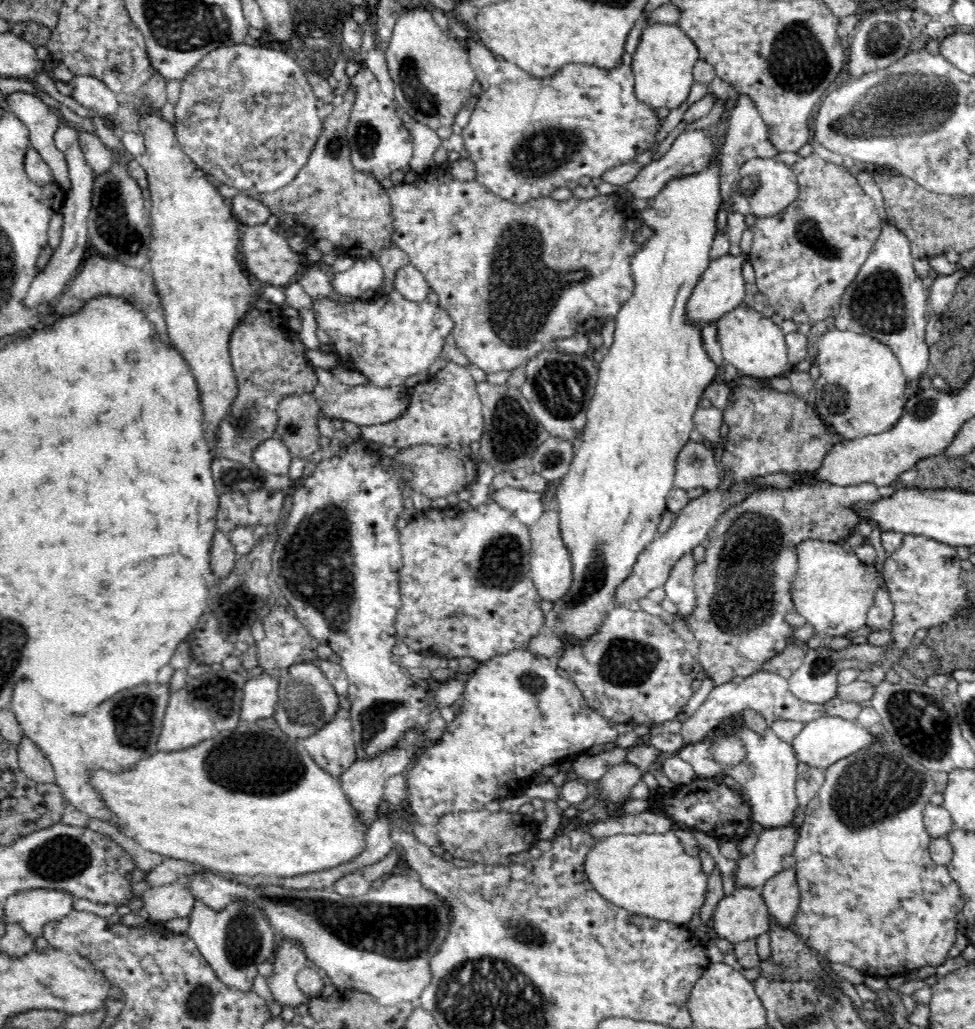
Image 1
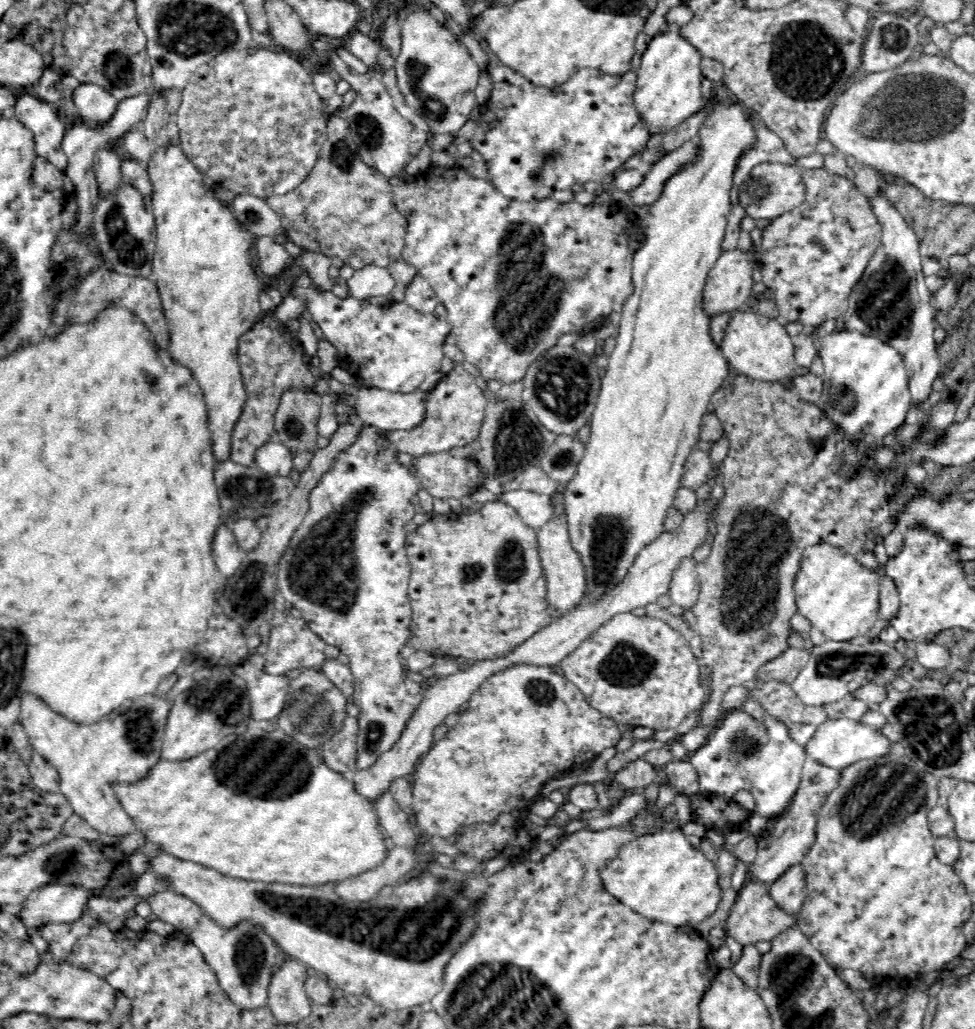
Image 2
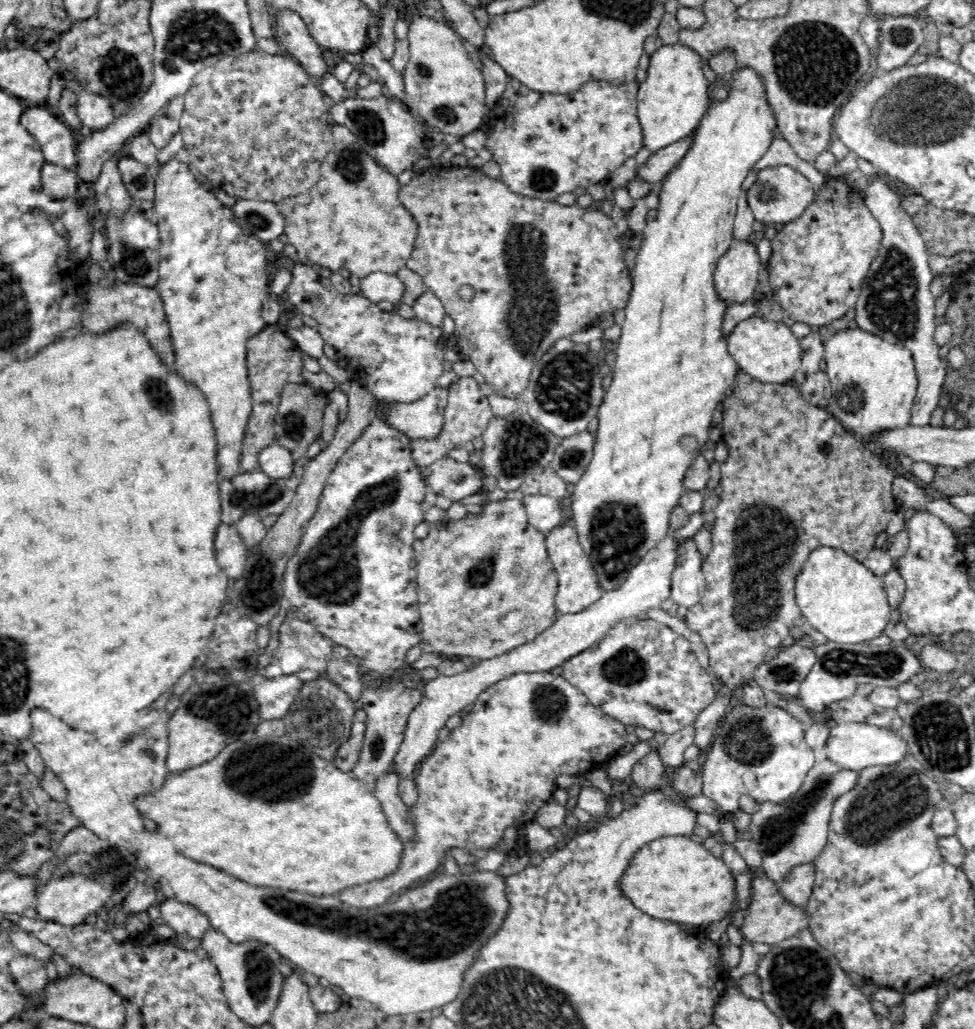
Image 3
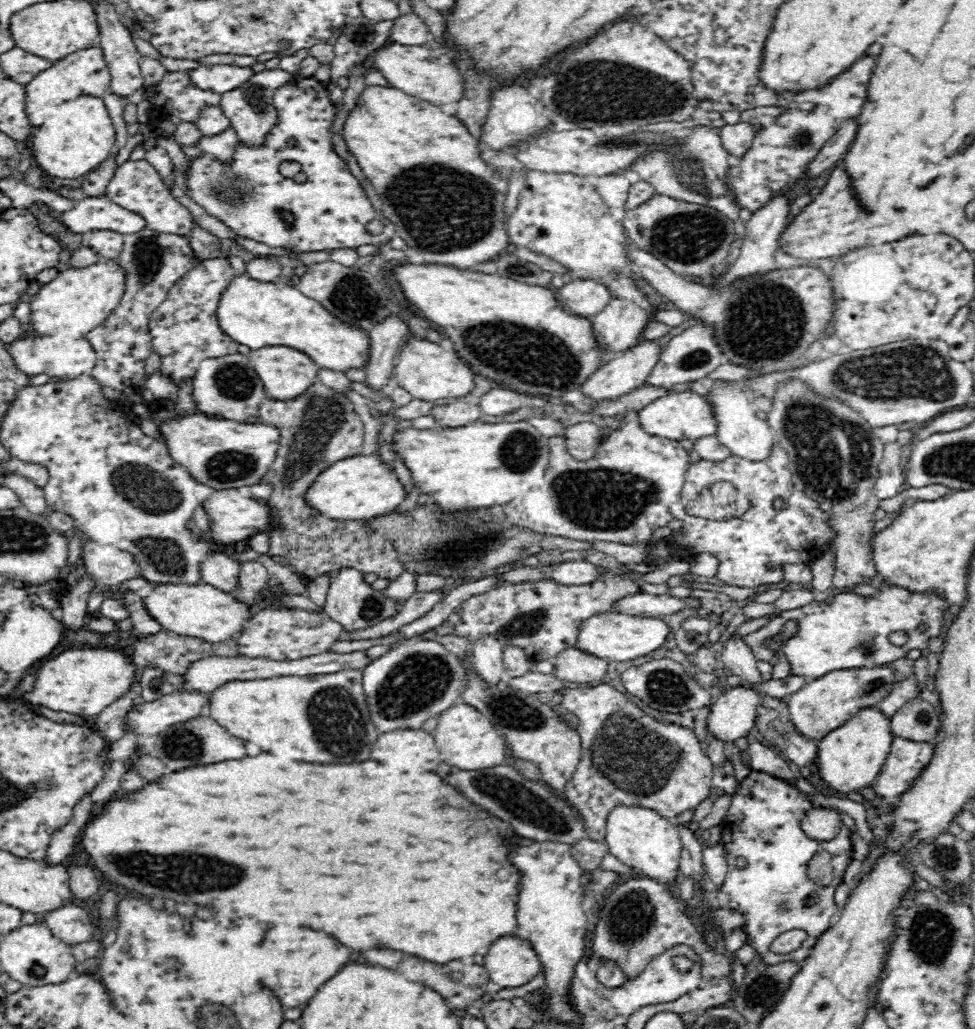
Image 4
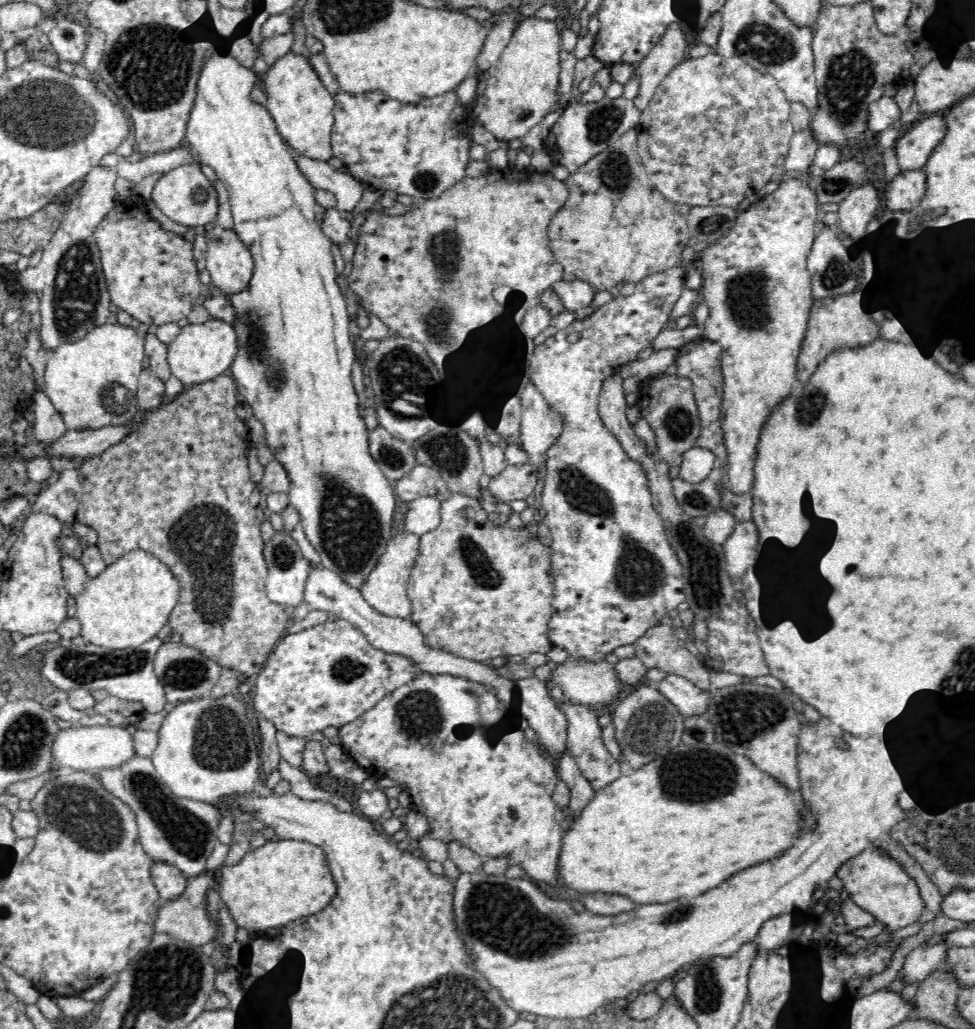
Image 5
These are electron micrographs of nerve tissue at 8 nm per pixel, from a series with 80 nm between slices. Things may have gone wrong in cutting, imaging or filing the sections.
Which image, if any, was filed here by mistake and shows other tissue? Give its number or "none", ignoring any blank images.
4

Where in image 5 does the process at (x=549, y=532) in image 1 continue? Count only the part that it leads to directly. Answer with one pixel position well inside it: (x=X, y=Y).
(x=385, y=589)

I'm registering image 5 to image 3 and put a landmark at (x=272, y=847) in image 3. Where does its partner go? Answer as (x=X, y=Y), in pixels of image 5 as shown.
(x=702, y=847)

